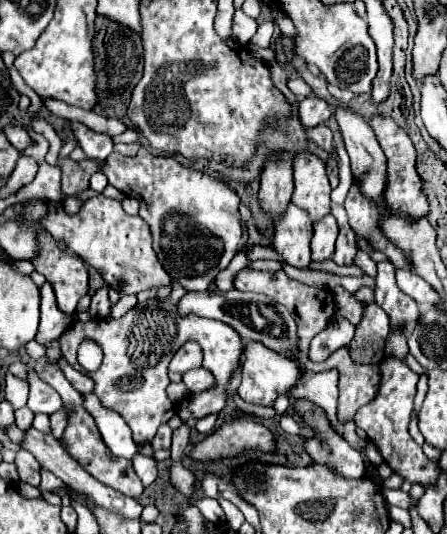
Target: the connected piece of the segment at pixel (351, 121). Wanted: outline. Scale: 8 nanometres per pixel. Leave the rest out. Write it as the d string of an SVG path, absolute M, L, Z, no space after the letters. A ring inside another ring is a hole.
M341 104L335 106L335 118L337 118L337 124L339 124L339 128L341 128L341 134L343 134L343 140L345 140L345 148L347 148L347 152L349 152L349 156L351 156L353 176L363 182L363 184L361 184L361 192L363 192L367 198L371 198L373 202L379 204L381 192L383 192L383 188L385 188L385 170L387 170L387 166L385 166L385 162L383 162L385 156L383 156L383 150L381 150L381 146L379 146L379 142L377 142L373 130L371 130L371 126L367 124L367 120L365 120L361 114L357 114L355 110L345 108L345 106L341 106Z

